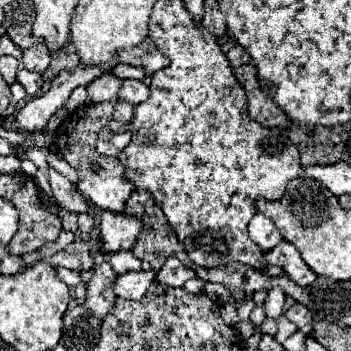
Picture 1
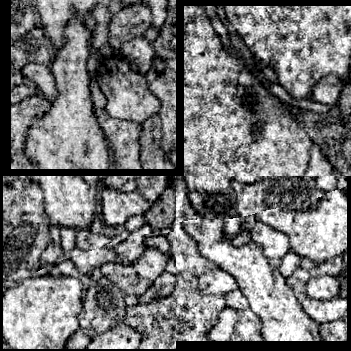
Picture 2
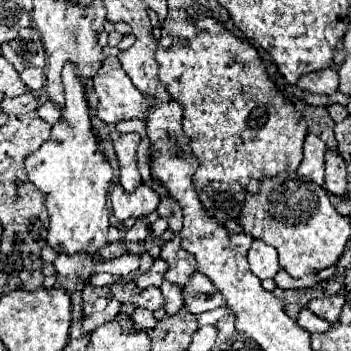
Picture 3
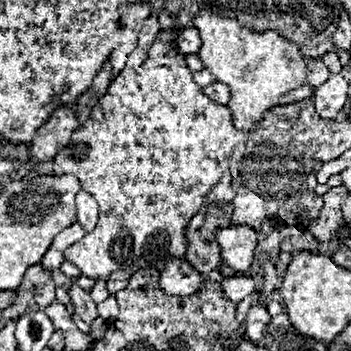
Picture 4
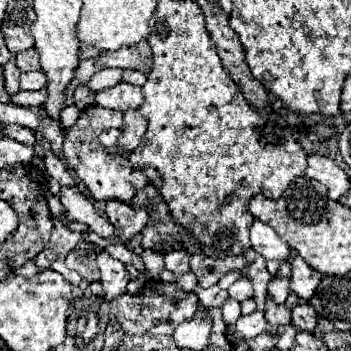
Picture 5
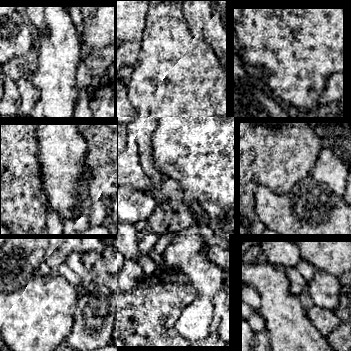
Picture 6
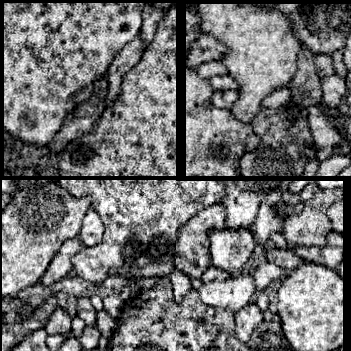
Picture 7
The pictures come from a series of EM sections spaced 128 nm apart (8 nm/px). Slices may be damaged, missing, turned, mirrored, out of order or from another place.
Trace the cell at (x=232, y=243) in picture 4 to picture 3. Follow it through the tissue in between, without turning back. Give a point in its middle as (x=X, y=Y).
(x=145, y=200)

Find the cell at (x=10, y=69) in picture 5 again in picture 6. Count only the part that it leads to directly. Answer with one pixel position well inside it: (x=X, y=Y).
(x=10, y=105)

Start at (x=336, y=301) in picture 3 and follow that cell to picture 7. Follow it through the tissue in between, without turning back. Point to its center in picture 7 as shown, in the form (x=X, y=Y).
(x=60, y=265)

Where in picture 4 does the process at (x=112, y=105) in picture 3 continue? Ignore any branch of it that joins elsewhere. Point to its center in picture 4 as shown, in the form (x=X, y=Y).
(x=218, y=92)

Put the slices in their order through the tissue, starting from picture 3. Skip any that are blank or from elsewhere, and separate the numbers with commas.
3, 2, 6, 5, 1, 7, 4

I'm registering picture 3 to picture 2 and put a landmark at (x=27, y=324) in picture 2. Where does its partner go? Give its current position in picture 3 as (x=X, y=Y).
(x=17, y=329)

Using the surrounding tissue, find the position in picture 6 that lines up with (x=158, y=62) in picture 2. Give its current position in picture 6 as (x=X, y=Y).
(x=144, y=72)

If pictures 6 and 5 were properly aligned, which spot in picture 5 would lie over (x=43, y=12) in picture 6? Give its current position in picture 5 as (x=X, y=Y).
(x=50, y=0)

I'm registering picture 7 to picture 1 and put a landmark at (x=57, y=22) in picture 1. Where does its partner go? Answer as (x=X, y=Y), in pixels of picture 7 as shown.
(x=303, y=26)

